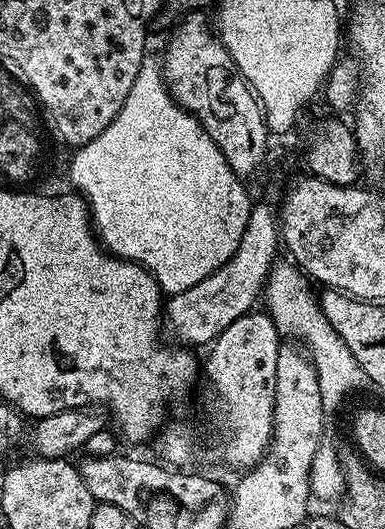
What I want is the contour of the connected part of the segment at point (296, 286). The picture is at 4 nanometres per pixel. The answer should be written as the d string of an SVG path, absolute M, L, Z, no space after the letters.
M288 259L277 260L268 274L266 284L266 312L271 317L274 327L284 339L299 339L306 346L306 352L318 371L318 387L322 387L322 403L325 410L332 411L343 403L344 397L351 395L355 389L366 385L366 371L354 359L350 347L342 343L342 335L330 327L330 319L322 311L317 290L299 265Z

